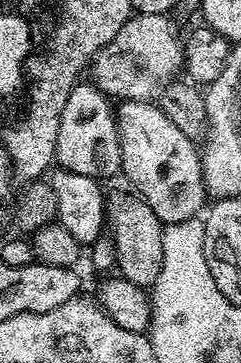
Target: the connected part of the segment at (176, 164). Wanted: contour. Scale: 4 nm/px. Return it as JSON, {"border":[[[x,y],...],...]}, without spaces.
{"border":[[[125,99],[116,106],[115,112],[123,177],[134,185],[132,188],[141,200],[148,203],[151,211],[155,211],[155,215],[165,225],[194,220],[207,201],[198,146],[187,139],[187,135],[183,135],[183,131],[179,131],[171,119],[167,119],[160,104],[153,101]]]}

